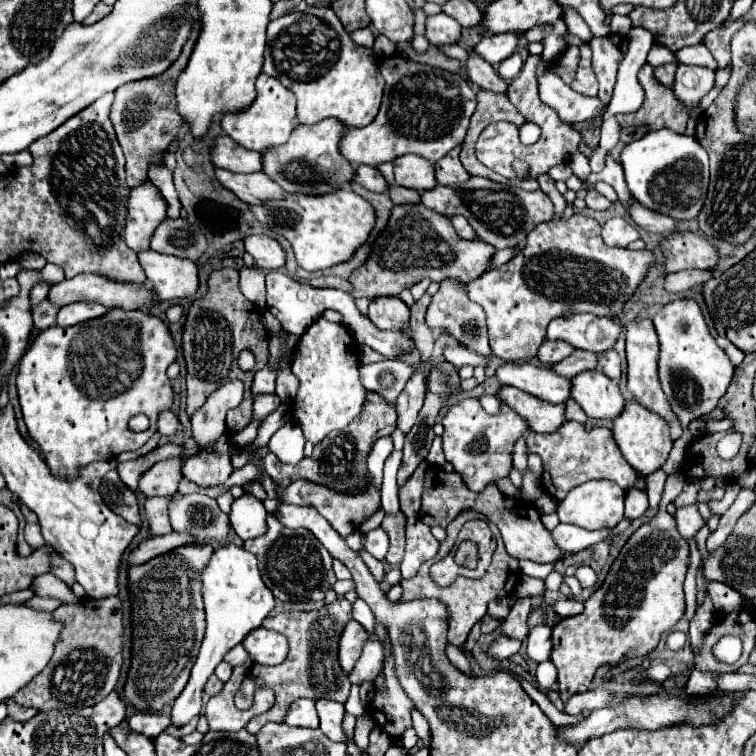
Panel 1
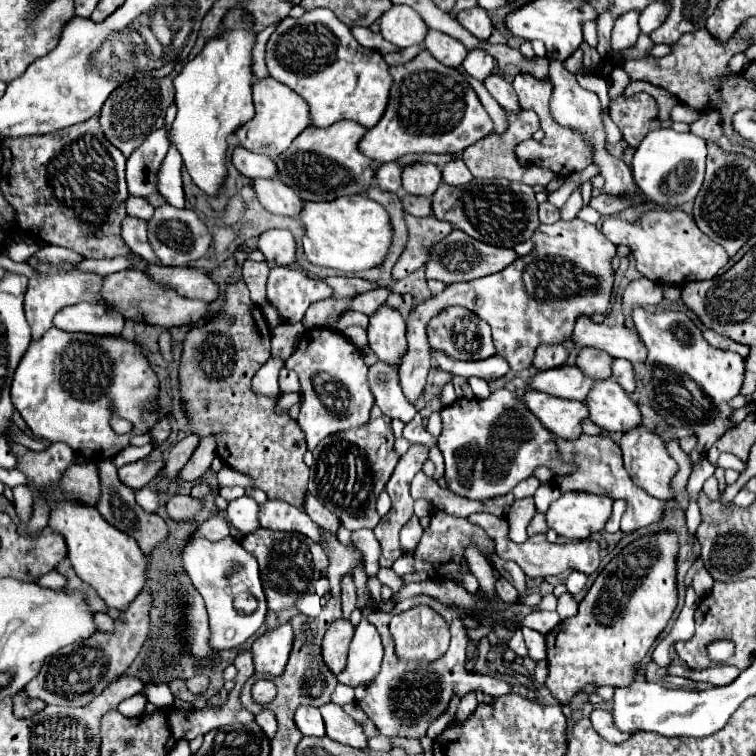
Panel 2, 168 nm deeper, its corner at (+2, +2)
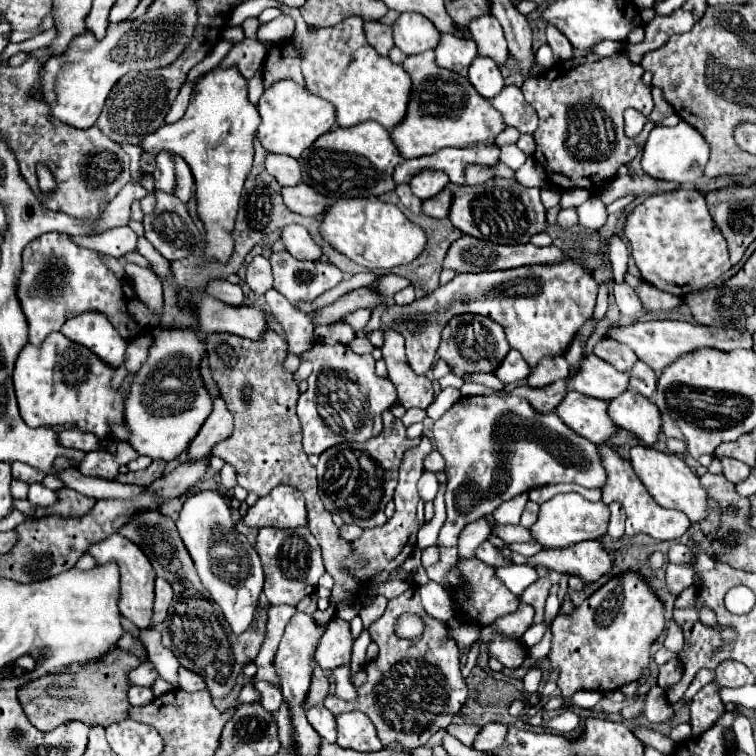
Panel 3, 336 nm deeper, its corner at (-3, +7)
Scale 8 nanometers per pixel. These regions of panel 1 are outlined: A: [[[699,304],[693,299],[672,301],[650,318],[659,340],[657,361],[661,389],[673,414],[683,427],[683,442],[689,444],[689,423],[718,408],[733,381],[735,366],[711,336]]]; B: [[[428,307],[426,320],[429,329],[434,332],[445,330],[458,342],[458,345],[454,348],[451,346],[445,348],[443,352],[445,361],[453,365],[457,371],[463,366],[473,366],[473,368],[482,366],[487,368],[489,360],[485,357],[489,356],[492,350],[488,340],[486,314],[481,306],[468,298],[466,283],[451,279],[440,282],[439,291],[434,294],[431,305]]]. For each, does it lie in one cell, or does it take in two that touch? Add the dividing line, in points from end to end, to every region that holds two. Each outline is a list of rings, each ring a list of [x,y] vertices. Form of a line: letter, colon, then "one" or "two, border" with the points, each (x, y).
A: one
B: two, border (458, 345), (472, 350), (486, 356)

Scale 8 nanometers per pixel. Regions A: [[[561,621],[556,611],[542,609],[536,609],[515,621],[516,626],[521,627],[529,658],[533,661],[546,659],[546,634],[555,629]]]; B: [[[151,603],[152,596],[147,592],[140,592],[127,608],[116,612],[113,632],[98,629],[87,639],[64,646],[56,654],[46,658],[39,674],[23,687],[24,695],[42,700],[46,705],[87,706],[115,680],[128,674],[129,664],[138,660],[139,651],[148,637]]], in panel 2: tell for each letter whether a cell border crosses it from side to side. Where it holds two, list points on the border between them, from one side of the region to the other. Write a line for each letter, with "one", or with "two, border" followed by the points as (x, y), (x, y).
A: two, border (521, 627), (526, 625), (545, 635)
B: one

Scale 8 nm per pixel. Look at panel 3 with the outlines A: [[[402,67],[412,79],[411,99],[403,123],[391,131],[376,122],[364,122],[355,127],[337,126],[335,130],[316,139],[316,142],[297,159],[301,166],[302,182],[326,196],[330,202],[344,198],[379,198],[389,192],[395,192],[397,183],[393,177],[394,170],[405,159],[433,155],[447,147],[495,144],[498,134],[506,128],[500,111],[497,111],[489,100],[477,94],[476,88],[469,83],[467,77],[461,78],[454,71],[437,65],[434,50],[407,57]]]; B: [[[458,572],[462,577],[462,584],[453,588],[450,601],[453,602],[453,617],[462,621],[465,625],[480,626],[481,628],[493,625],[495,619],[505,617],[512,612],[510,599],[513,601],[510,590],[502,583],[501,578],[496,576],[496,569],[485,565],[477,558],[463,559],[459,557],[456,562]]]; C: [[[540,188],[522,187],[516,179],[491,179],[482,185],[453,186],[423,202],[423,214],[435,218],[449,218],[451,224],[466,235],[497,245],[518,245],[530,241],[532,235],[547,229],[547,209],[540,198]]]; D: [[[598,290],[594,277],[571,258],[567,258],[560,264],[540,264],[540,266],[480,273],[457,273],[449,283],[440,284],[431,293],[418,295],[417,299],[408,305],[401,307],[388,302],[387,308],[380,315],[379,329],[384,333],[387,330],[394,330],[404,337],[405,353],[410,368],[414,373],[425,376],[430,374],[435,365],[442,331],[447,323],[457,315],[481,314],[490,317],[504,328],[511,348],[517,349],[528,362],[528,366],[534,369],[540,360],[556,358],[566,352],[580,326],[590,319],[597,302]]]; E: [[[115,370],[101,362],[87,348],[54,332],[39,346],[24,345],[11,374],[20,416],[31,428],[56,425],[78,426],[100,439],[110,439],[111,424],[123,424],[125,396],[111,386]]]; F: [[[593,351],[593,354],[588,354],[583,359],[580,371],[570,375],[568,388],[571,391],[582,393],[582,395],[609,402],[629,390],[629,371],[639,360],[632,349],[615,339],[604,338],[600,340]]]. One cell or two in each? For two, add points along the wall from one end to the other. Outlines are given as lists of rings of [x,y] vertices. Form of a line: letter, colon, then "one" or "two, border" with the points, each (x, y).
A: two, border (390, 131), (391, 139), (404, 160)
B: one
C: two, border (444, 188), (447, 188), (452, 194), (449, 217)
D: one
E: one
F: two, border (593, 354), (606, 360), (619, 370), (628, 372)

